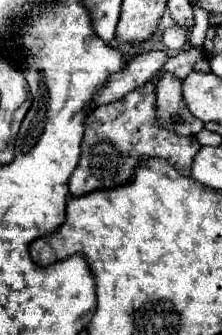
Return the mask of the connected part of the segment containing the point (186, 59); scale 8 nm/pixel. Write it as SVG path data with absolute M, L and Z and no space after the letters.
M190 48L190 50L186 50L186 52L180 52L178 56L168 58L168 62L160 68L160 72L158 72L156 78L162 78L164 74L172 74L172 76L176 76L178 80L184 80L184 78L192 72L194 62L200 60L202 56L204 56L204 54L202 54L202 50L198 50L198 48Z

